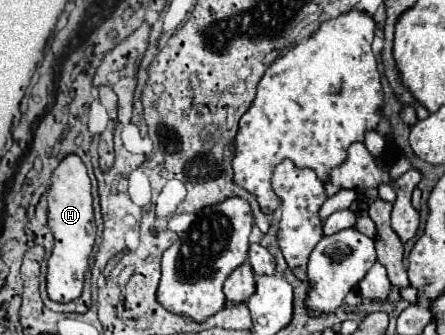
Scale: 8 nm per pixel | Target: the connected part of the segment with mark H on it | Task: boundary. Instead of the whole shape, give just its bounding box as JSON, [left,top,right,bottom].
[47,155,95,303]

